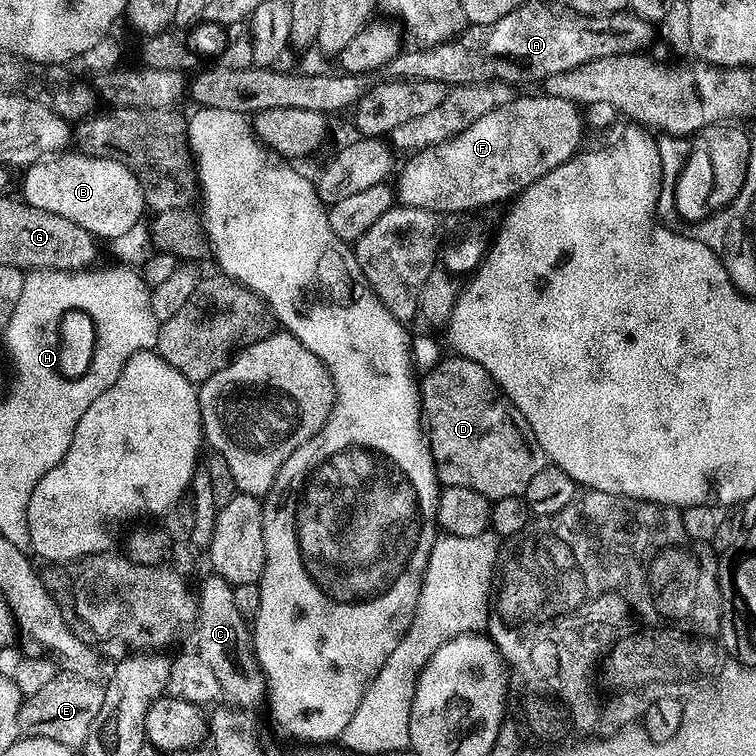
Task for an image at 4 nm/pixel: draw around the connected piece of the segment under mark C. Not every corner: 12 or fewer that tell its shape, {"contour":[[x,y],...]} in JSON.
{"contour":[[198,584],[195,651],[249,710],[266,681],[234,585]]}

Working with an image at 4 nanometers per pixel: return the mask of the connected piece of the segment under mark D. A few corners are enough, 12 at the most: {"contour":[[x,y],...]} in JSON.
{"contour":[[478,362],[423,373],[443,487],[523,494],[544,451]]}

